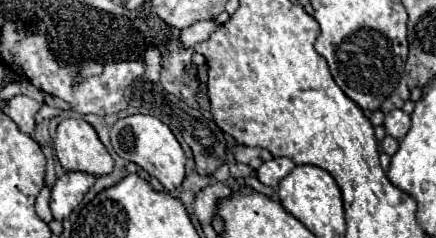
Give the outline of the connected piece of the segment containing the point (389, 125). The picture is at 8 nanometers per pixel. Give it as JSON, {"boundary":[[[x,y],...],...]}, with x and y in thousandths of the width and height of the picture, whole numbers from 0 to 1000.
{"boundary":[[[899,462],[885,479],[881,496],[881,546],[890,571],[922,588],[931,571],[931,555],[940,546],[940,487],[927,479],[922,462]]]}

